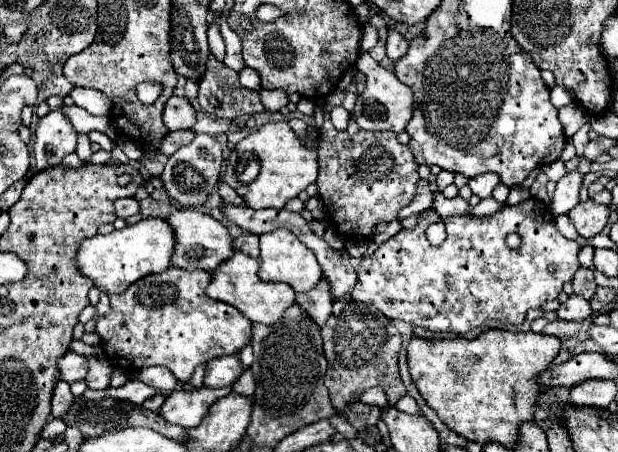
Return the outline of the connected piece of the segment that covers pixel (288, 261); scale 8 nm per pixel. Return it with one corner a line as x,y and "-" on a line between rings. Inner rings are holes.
275,229
271,233
261,235
261,267
259,277
263,281
283,281
295,289
295,293
305,293
315,287
321,279
321,267
315,255
287,229

